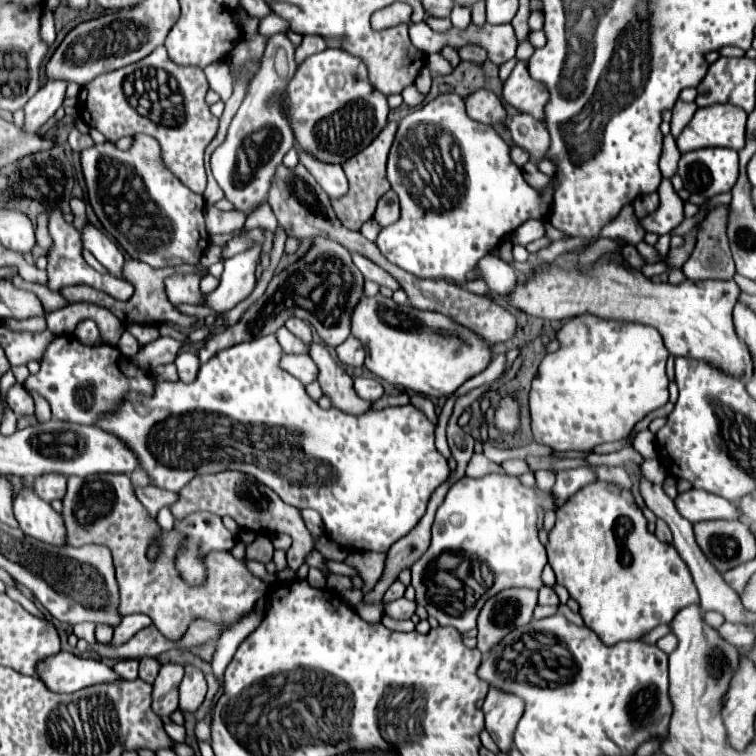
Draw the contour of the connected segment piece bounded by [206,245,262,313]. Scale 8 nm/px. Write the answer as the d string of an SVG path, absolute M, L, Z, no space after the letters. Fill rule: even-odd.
M252 245L246 251L224 261L224 273L216 291L206 295L206 307L226 313L240 301L244 301L256 285L256 261L260 255L260 245Z

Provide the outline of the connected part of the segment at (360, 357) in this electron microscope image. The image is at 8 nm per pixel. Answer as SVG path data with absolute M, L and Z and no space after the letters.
M348 337L342 345L338 345L336 355L338 355L340 363L344 363L348 367L362 367L364 365L364 347L354 337Z

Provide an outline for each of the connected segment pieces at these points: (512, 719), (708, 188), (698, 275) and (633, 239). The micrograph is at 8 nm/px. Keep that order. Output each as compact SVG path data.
M490 689L482 707L486 715L486 731L498 745L502 753L508 753L512 747L512 735L524 713L524 701L520 697Z
M722 147L682 153L678 175L682 177L686 191L712 199L714 195L728 193L736 185L738 153Z
M716 205L698 231L698 243L690 259L682 265L688 279L732 279L734 261L728 247L726 223L728 205Z
M624 206L616 219L607 224L600 232L602 238L622 239L627 244L637 245L644 240L645 231L638 223L633 206Z

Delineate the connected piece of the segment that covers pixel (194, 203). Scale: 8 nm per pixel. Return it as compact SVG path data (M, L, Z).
M136 135L134 145L128 151L120 151L112 143L94 145L82 151L82 171L88 185L88 199L104 229L132 259L148 263L154 269L182 263L196 265L200 263L204 249L210 245L210 237L204 229L204 197L182 185L182 181L162 163L160 145L148 135Z

